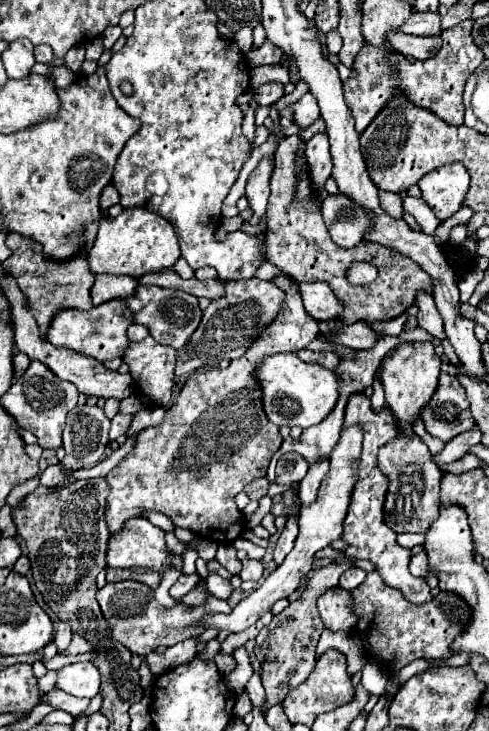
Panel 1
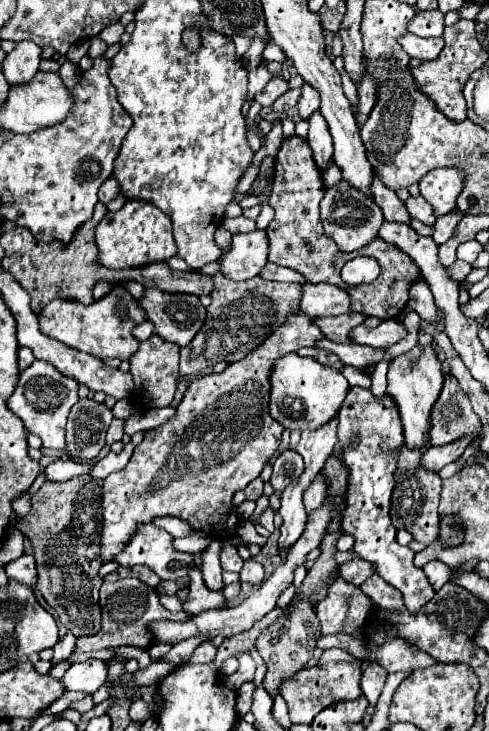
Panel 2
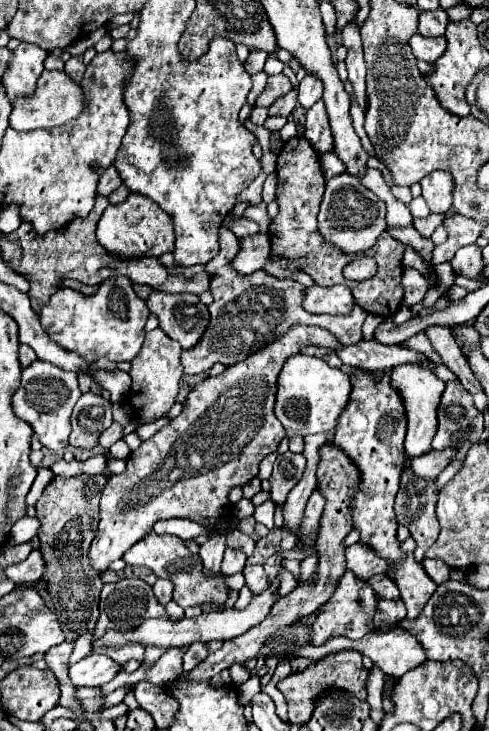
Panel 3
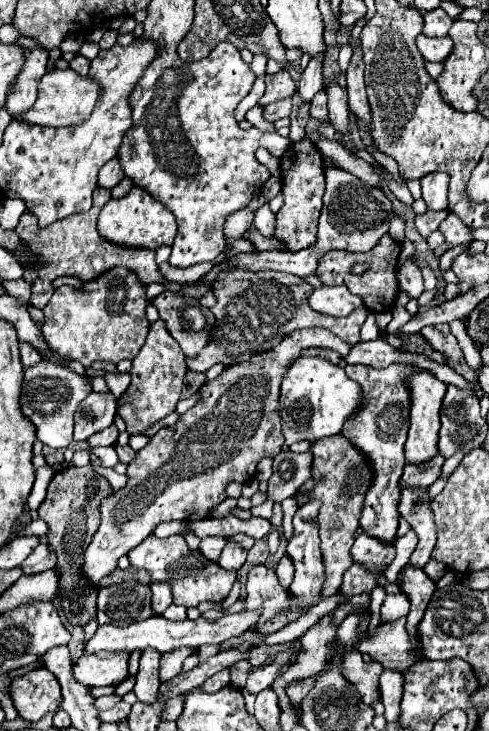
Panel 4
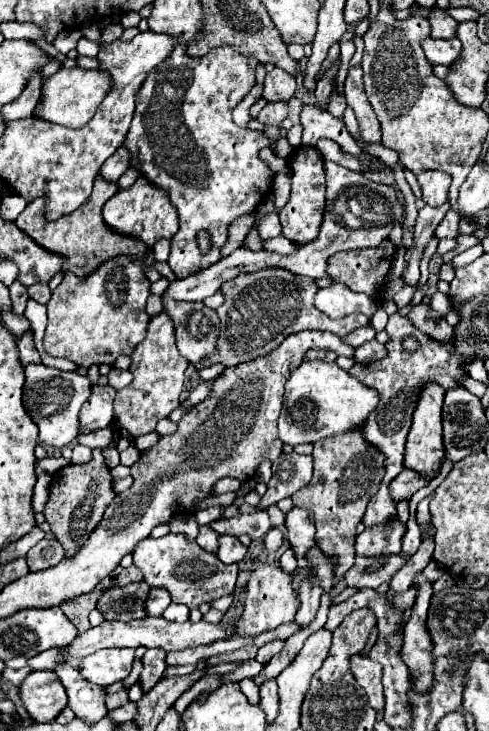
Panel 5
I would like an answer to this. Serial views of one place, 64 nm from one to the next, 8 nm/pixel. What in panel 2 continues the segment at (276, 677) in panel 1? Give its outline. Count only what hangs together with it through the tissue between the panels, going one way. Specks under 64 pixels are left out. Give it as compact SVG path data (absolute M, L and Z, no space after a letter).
M306 598L298 602L294 608L288 610L286 616L280 620L272 622L256 640L256 650L262 656L266 664L266 676L262 680L262 686L268 690L268 694L274 698L280 692L280 686L288 680L294 678L300 670L304 670L312 658L312 652L316 648L316 640L320 638L320 622L316 618L314 604Z

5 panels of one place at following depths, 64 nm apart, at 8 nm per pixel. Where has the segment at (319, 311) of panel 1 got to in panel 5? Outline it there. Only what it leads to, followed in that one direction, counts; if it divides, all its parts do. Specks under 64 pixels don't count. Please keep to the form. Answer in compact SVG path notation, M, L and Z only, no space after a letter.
M332 284L322 288L314 296L314 306L330 318L344 318L354 312L362 312L368 318L378 310L378 302L372 302L366 294L348 290L344 284Z

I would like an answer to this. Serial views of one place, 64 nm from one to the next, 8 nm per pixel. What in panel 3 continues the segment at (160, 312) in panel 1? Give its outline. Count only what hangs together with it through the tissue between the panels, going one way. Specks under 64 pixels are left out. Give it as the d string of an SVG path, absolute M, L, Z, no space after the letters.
M154 290L150 292L146 306L158 318L158 328L180 342L184 350L192 348L208 326L208 308L196 294L166 294Z

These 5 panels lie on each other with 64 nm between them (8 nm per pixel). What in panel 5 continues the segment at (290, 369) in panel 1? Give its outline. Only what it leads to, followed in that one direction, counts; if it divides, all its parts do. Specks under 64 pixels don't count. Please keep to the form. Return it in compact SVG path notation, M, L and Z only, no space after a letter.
M304 360L298 368L292 370L288 382L284 384L284 406L278 418L280 440L290 446L304 442L314 444L326 436L348 432L364 422L364 418L376 408L376 402L376 390L352 378L336 362Z

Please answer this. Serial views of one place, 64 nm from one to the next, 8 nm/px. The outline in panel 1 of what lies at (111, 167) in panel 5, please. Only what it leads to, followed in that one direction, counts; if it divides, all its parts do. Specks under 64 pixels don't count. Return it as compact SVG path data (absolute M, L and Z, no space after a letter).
M110 184L108 188L104 188L102 190L102 198L100 198L100 208L106 212L110 206L114 206L114 204L118 204L118 192L116 192L116 188Z

